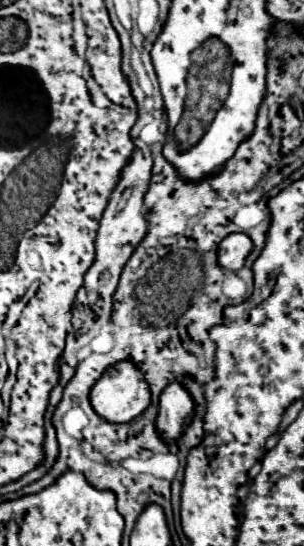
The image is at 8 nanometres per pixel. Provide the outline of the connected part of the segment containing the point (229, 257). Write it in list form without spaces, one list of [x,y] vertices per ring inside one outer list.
[[[231,233],[221,241],[217,255],[219,255],[219,265],[225,269],[239,271],[245,265],[247,255],[253,251],[253,241],[245,233]]]

